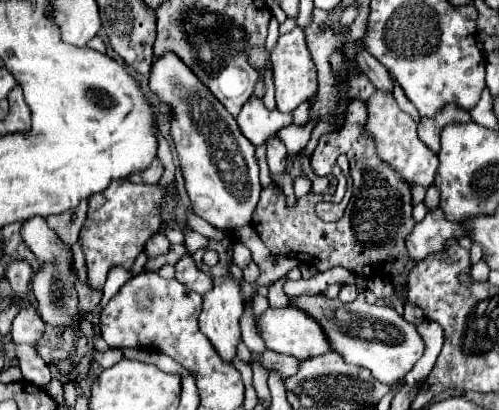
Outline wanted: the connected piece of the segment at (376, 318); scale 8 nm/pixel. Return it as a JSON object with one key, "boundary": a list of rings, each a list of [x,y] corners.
{"boundary":[[[359,290],[357,300],[351,304],[341,304],[339,298],[325,298],[323,292],[317,292],[295,296],[289,306],[309,312],[309,316],[313,316],[317,324],[321,324],[321,330],[325,332],[331,350],[341,354],[347,364],[371,370],[371,374],[387,386],[403,380],[423,354],[423,340],[417,334],[415,324],[407,322],[389,306],[367,304],[363,290]]]}

